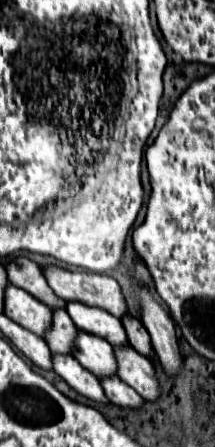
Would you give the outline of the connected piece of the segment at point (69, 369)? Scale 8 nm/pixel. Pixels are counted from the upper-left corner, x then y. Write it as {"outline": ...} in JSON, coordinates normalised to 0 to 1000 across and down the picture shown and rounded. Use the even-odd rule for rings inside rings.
{"outline":[[[242,792],[242,823],[381,886],[447,899],[502,899],[484,886],[484,872],[465,868],[465,850],[419,828],[400,828],[344,796]]]}

